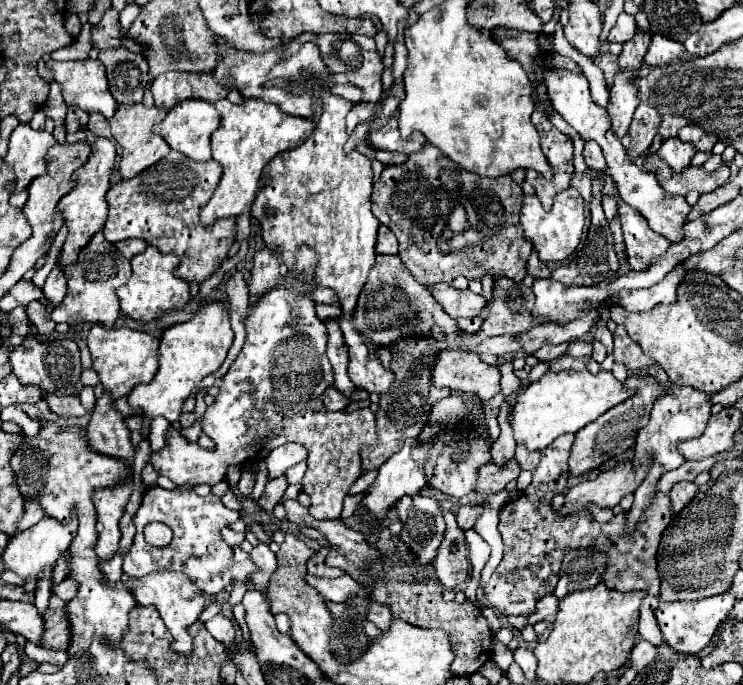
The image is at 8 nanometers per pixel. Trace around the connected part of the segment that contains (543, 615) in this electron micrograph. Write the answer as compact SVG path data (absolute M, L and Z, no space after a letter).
M545 595L545 597L539 601L539 605L537 605L537 613L527 618L528 624L535 625L535 623L539 623L541 619L547 619L547 617L555 615L557 611L559 611L559 599L557 599L555 595Z

